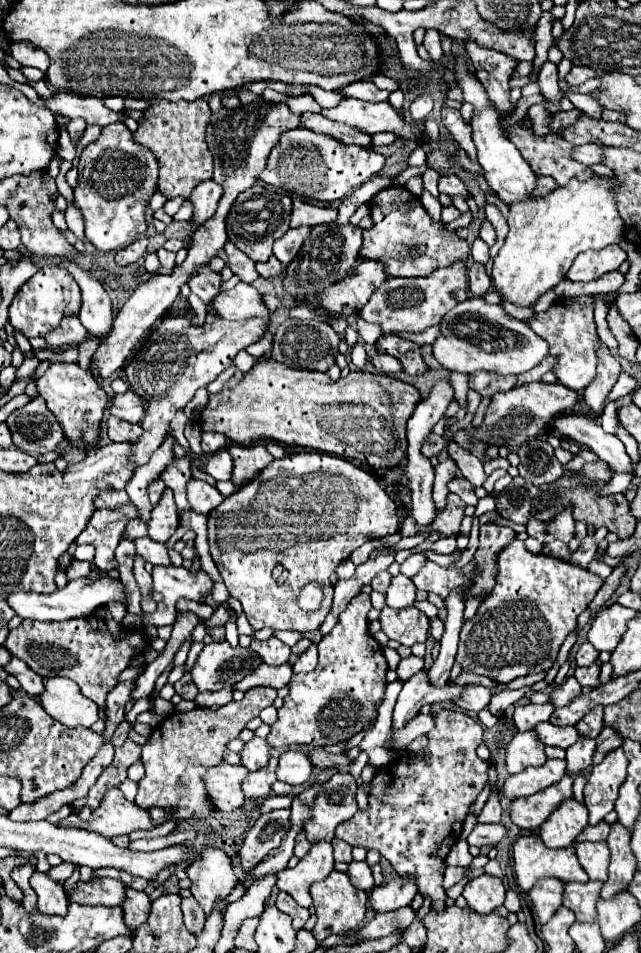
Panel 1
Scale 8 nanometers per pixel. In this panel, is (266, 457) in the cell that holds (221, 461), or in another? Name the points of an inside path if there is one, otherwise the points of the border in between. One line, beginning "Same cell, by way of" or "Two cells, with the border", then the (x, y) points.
Two cells, with the border (227, 447), (227, 449), (231, 452), (234, 461), (234, 469), (231, 480)

